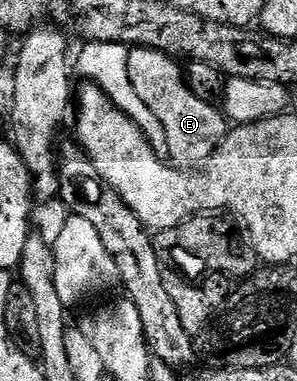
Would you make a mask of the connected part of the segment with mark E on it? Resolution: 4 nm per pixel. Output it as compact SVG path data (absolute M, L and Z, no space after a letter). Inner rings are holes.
M132 48L128 53L130 82L138 98L150 106L150 114L158 118L166 134L166 152L172 155L171 163L192 170L203 165L215 152L216 145L224 139L230 124L215 103L198 98L189 90L185 73L176 64L179 63L173 57L153 48Z

